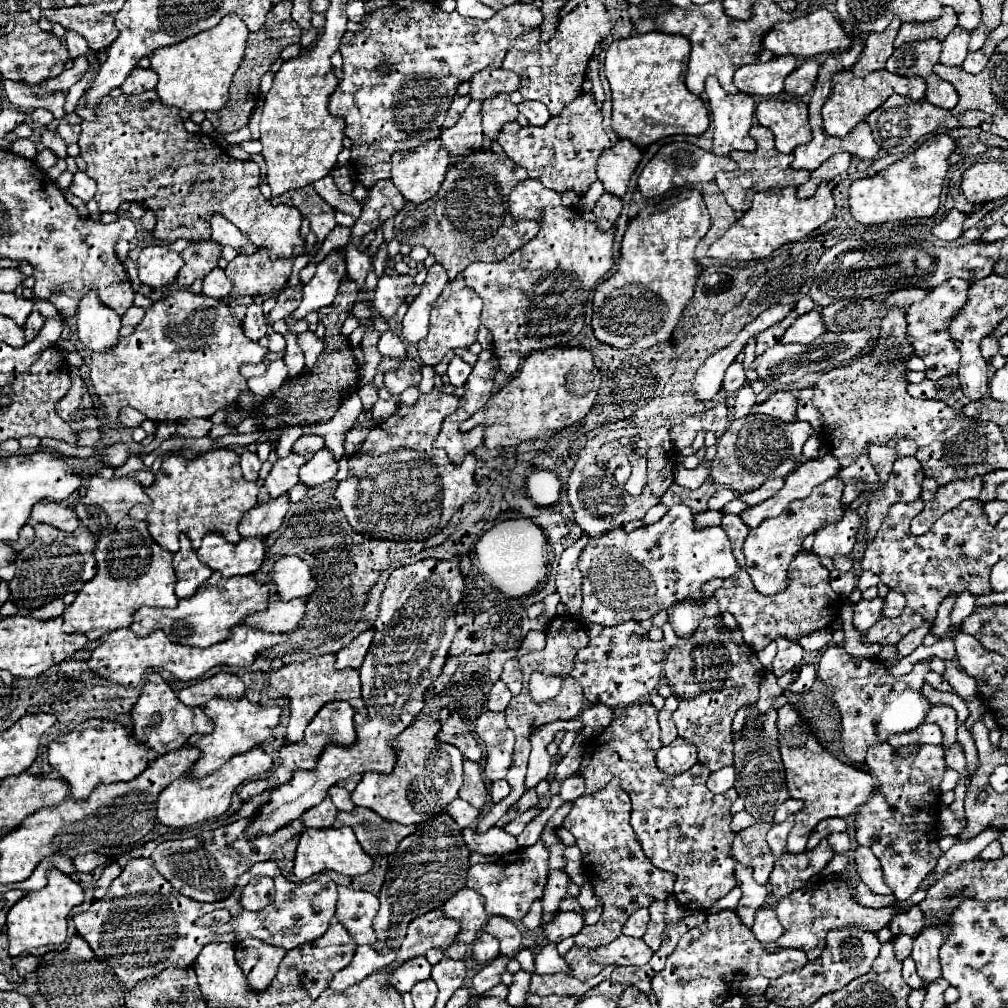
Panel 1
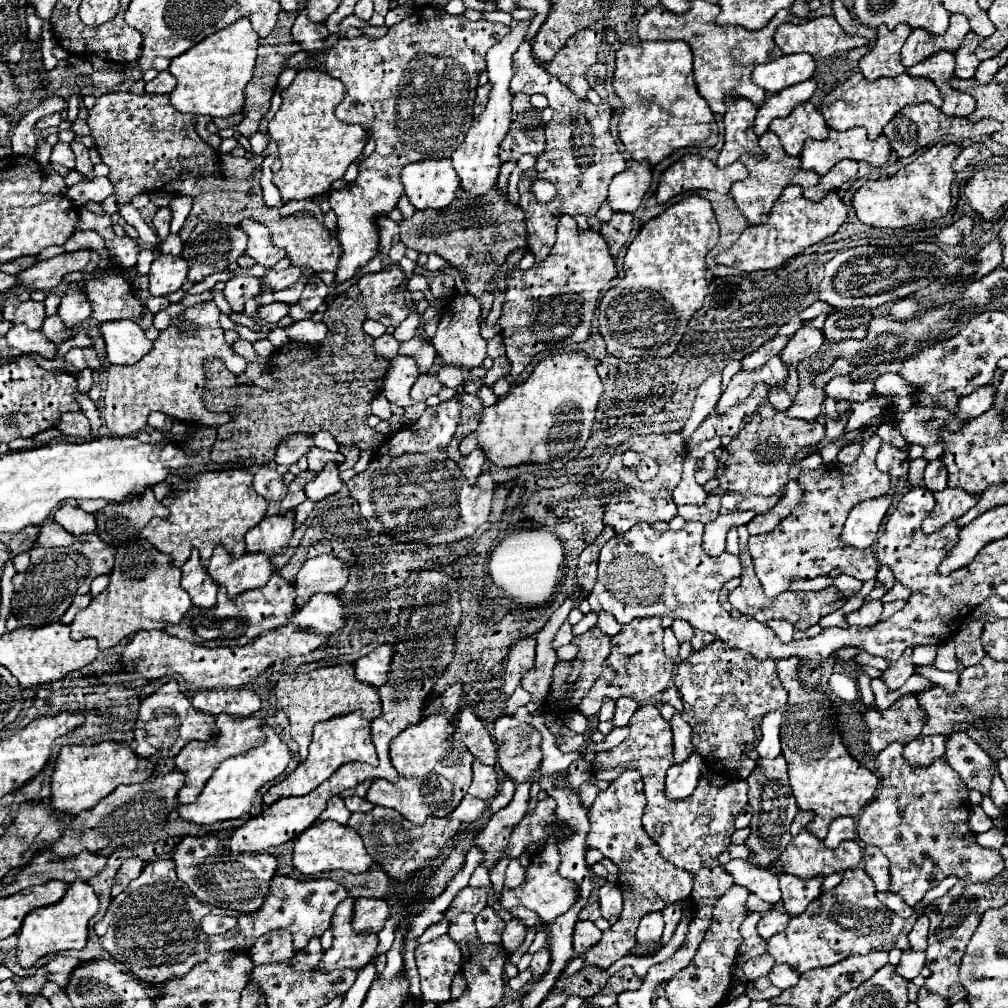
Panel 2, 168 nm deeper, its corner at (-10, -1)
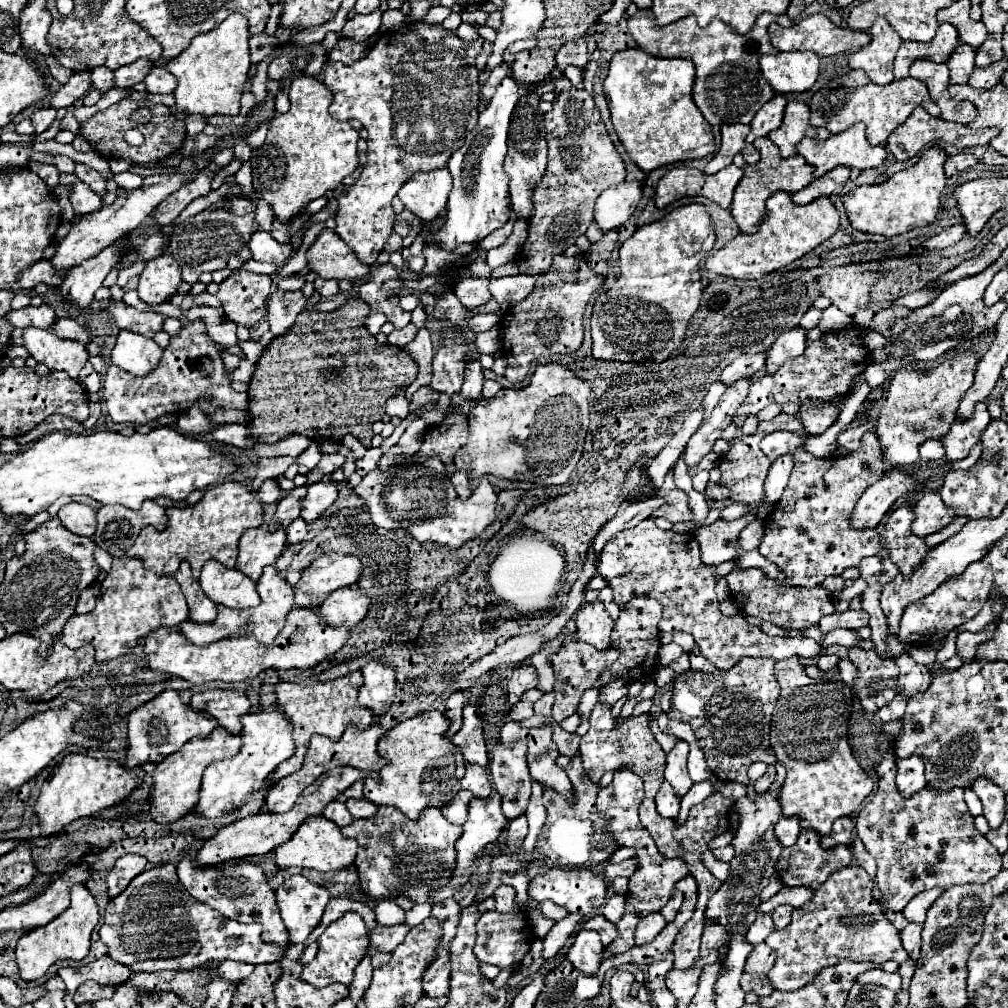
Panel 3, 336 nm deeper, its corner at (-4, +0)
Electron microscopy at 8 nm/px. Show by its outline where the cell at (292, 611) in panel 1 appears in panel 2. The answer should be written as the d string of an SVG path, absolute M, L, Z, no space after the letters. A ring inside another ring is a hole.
M318 593L312 595L312 599L294 611L288 621L294 625L300 625L304 631L312 633L324 633L330 635L338 631L344 625L344 609L336 595L330 593Z

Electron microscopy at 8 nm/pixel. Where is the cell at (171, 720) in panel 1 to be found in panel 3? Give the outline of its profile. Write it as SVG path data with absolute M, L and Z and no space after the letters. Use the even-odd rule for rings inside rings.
M164 690L154 700L136 708L128 716L128 750L126 750L124 766L136 768L146 762L158 764L172 752L178 752L186 740L190 740L198 734L210 734L212 730L214 730L214 718L192 710L188 704L182 704L178 692Z

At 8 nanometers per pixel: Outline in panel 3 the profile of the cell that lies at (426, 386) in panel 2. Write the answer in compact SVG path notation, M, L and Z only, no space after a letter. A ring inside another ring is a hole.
M424 386L414 394L414 398L410 402L410 412L418 412L420 408L424 408L428 404L436 404L438 398L440 398L440 392L430 390L430 386Z

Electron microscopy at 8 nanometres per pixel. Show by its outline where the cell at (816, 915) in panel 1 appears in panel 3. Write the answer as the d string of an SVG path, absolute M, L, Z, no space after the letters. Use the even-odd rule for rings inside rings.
M846 866L830 874L822 888L814 890L814 896L794 910L792 922L766 938L766 944L778 954L774 968L768 972L772 986L784 992L798 990L810 984L822 968L834 966L844 958L876 964L886 960L902 964L910 960L900 944L898 930L886 920L882 906L878 906L870 892L872 878L860 866Z

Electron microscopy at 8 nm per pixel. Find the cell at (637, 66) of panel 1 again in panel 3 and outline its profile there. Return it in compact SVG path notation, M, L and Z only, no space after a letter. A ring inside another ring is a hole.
M640 48L616 52L604 80L614 130L632 162L644 170L704 158L714 152L714 134L692 100L694 64L682 58L654 58Z

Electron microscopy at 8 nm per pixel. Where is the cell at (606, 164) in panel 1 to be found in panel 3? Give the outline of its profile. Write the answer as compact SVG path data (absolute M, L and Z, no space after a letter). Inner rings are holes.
M622 182L604 190L594 208L594 220L602 232L616 230L628 222L642 198L638 182Z

